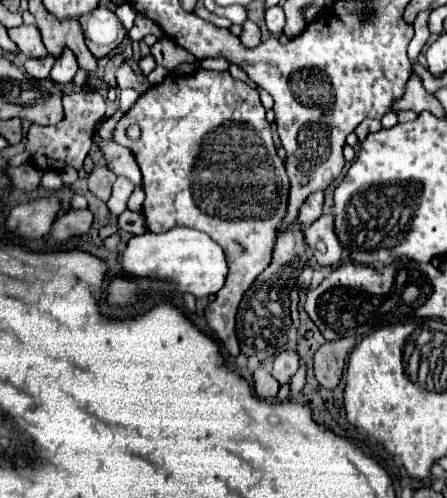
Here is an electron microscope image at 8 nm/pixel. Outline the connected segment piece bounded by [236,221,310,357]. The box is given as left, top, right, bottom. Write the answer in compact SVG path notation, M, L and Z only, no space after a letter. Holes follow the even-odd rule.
M296 221L290 223L282 233L278 233L278 241L276 241L276 249L274 249L270 267L256 277L254 285L250 285L250 289L244 293L244 299L238 307L236 335L240 341L240 351L244 355L250 357L250 355L258 355L260 351L274 355L286 347L286 341L288 341L286 333L292 325L290 291L294 289L296 279L302 273L304 265L308 265L308 255L310 255L310 249L304 241L302 227ZM304 255L306 255L306 259L304 259Z

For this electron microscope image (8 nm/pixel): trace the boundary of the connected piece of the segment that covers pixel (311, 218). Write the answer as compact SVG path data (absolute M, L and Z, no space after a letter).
M322 191L312 193L312 195L304 201L304 205L300 207L296 221L302 221L302 225L314 223L314 221L320 217L320 213L322 213L322 205L324 205L324 193L322 193Z

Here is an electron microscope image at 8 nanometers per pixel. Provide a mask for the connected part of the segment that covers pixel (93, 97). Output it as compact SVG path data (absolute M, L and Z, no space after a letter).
M72 93L72 95L64 95L64 119L58 125L32 125L28 131L28 143L26 143L26 151L30 151L32 155L32 163L42 169L42 171L60 171L64 167L74 167L74 169L82 169L82 163L92 147L92 133L96 123L104 117L106 111L106 101L102 99L102 95L98 93Z

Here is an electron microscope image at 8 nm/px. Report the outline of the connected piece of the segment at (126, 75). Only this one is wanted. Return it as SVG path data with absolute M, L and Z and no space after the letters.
M124 63L118 71L116 71L116 87L118 89L126 89L126 87L140 87L140 93L144 93L150 85L148 85L148 81L146 81L146 77L142 75L142 79L140 79L140 75L136 77L136 73L132 73L132 69L130 69L130 65L128 63Z

